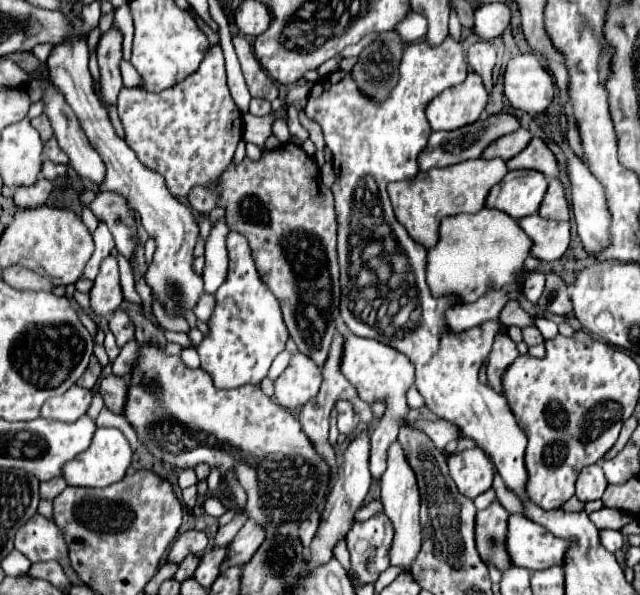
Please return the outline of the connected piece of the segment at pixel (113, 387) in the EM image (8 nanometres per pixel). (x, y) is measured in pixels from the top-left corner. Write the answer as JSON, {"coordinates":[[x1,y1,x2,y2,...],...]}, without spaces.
{"coordinates":[[110,375,110,377,104,377,100,381,100,393,104,397,104,403,110,411,122,415,124,411,124,401,126,401,126,395,128,395,128,381,124,377,116,377,116,375]]}

